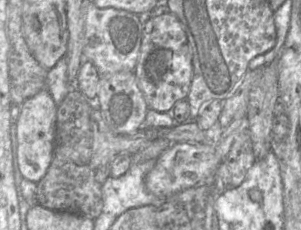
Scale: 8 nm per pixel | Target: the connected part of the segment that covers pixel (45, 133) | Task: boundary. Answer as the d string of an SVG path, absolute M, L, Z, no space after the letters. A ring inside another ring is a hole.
M47 88L28 98L19 107L17 119L17 162L23 178L38 183L46 174L53 158L58 106Z

